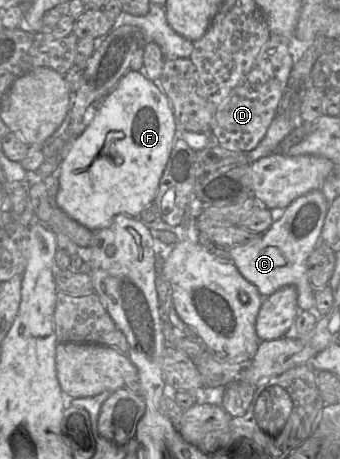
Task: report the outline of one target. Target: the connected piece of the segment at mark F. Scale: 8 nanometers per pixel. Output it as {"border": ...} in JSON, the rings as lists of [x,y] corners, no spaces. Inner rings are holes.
{"border":[[[129,70],[106,96],[86,130],[72,141],[60,167],[55,196],[57,206],[91,231],[108,228],[118,214],[139,218],[142,210],[155,200],[175,140],[176,127],[170,101],[159,83],[144,77],[140,71]]]}

